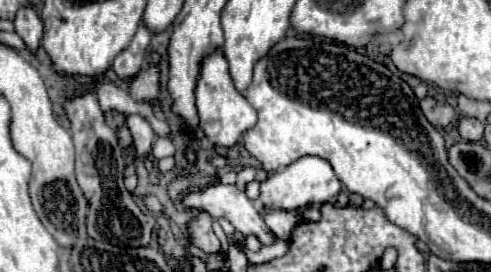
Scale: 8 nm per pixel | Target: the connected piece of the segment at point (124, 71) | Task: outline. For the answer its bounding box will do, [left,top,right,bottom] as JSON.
[112,24,150,82]

